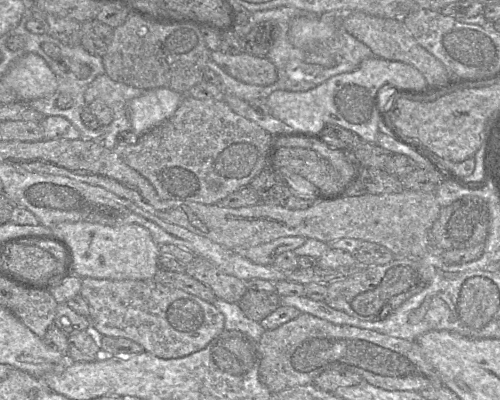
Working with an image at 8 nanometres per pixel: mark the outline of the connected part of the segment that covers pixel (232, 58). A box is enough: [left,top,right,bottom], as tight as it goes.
[211,50,278,86]

